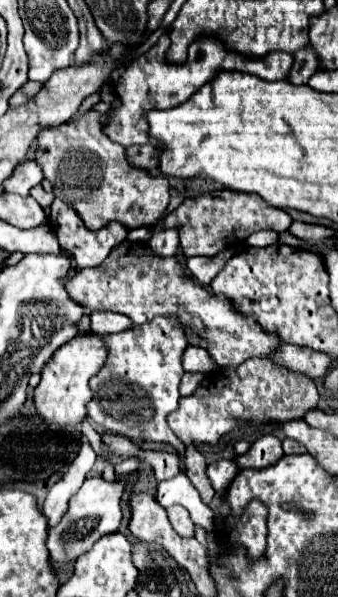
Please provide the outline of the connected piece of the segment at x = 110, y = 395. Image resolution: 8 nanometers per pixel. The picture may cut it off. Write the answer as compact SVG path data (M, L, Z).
M155 317L151 323L137 325L135 329L127 329L121 333L105 335L103 339L109 345L109 357L107 357L107 363L103 365L103 369L89 381L91 391L93 391L93 399L87 405L89 419L93 423L97 423L101 429L115 433L115 435L123 435L123 437L129 437L135 441L147 439L147 441L161 441L161 443L173 445L179 455L179 461L181 461L181 473L185 473L185 469L183 469L185 447L181 447L181 441L175 437L175 433L167 425L167 415L171 411L175 411L179 405L179 381L185 373L181 367L181 355L187 347L183 327L173 319Z

